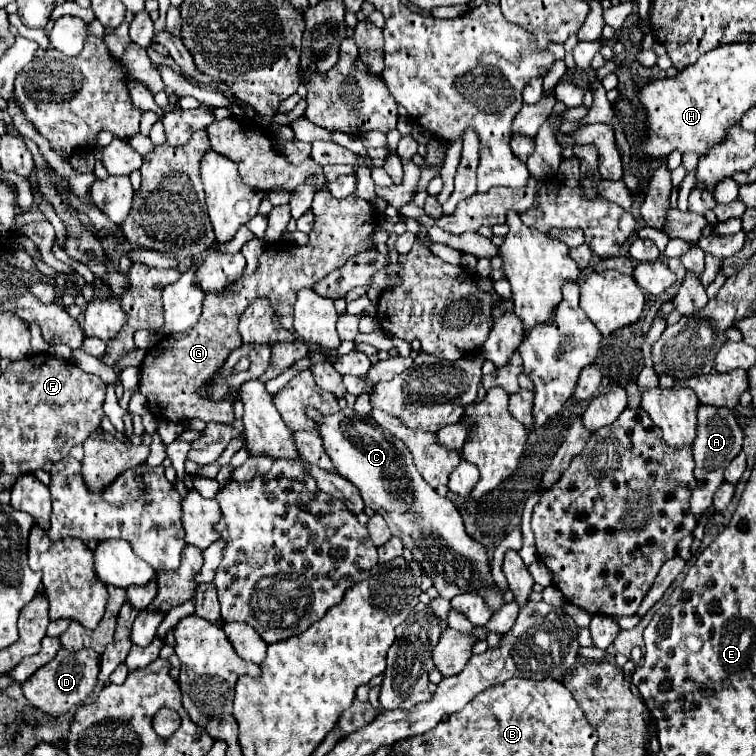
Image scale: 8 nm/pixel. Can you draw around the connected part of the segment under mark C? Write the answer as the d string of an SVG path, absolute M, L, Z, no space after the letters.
M306 407L306 417L314 421L336 473L354 483L360 489L364 503L386 519L392 535L400 537L414 559L422 563L422 569L434 581L434 587L442 597L452 599L456 593L478 593L492 613L504 607L504 593L492 579L488 549L466 533L458 507L448 497L440 497L422 479L410 451L398 437L378 427L370 413L360 415L350 407L332 415Z

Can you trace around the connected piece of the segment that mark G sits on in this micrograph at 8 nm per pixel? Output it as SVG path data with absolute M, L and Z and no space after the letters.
M326 189L318 191L312 201L314 211L314 227L309 233L306 246L288 245L284 241L276 241L264 249L260 255L260 265L254 275L246 279L238 279L222 293L206 293L202 315L194 327L184 333L172 333L160 339L148 353L140 367L140 393L148 399L150 411L156 419L168 421L184 421L184 419L202 419L202 421L220 421L220 423L234 423L234 401L200 401L202 389L206 383L220 373L222 365L226 363L230 351L242 345L238 333L238 319L242 311L256 299L268 297L272 307L284 325L284 329L292 329L292 307L294 295L298 289L314 287L318 279L328 275L330 271L342 267L352 255L358 251L366 251L374 247L372 233L366 231L350 231L348 225L356 223L352 219L350 207L344 209L342 215L342 199L334 199Z

